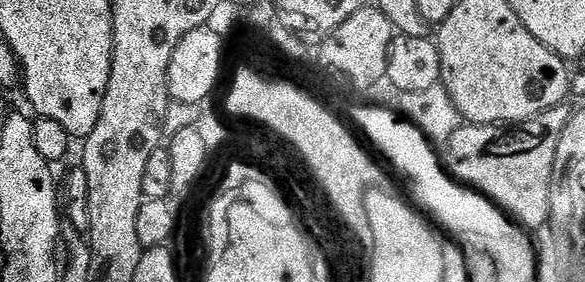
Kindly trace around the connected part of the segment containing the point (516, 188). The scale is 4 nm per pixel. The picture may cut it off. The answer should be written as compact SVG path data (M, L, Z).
M468 123L459 126L454 135L451 136L446 143L446 148L448 149L446 151L446 159L444 155L444 163L448 173L451 175L452 179L456 180L459 184L465 185L467 188L473 189L482 194L484 197L486 197L487 200L493 201L493 203L498 206L498 208L501 209L502 212L506 213L506 215L510 217L511 220L514 220L523 230L526 230L530 233L533 233L532 231L536 231L538 229L543 230L545 228L545 225L549 222L550 217L549 185L551 181L551 175L553 173L555 153L557 151L557 140L552 137L551 139L536 139L533 141L532 147L530 147L526 143L520 143L516 147L516 153L511 153L511 147L506 144L505 139L502 137L494 140L493 143L488 143L488 133L489 130L487 129L487 126L484 125L471 125Z

